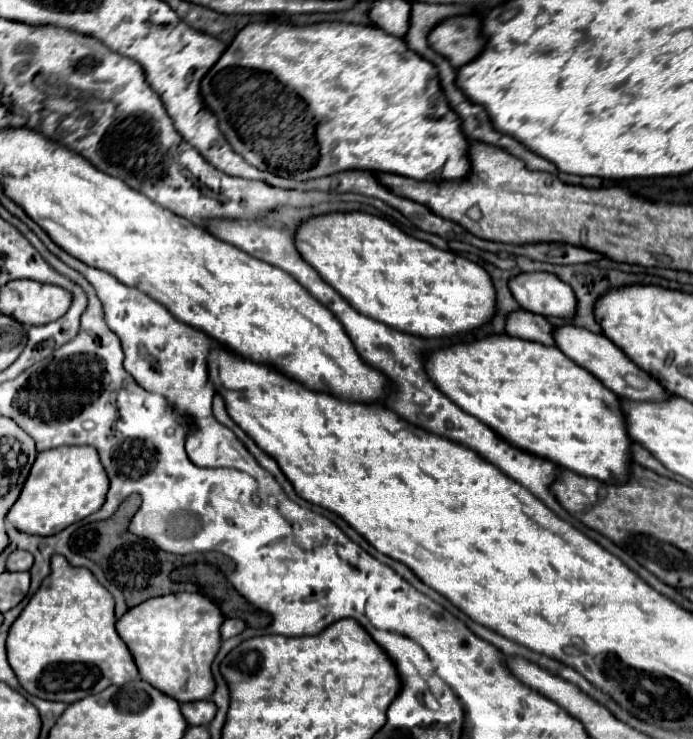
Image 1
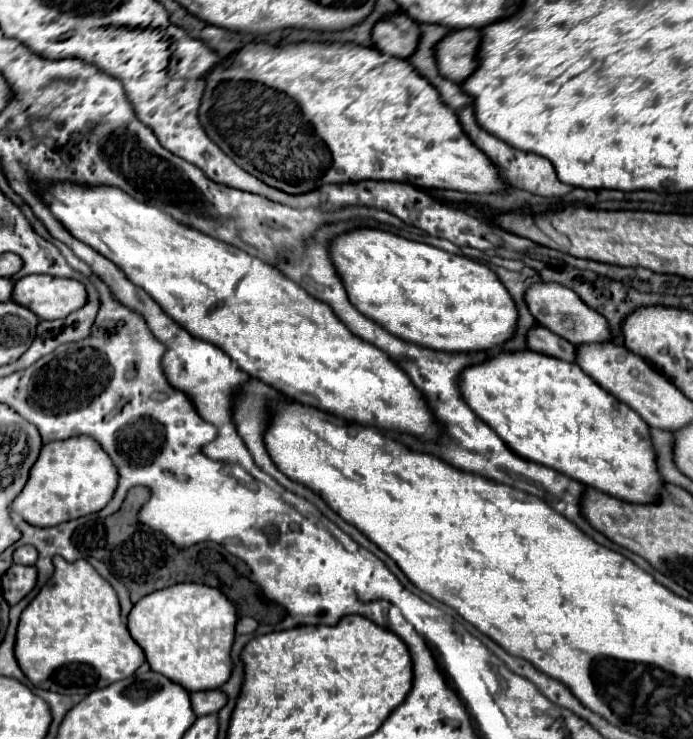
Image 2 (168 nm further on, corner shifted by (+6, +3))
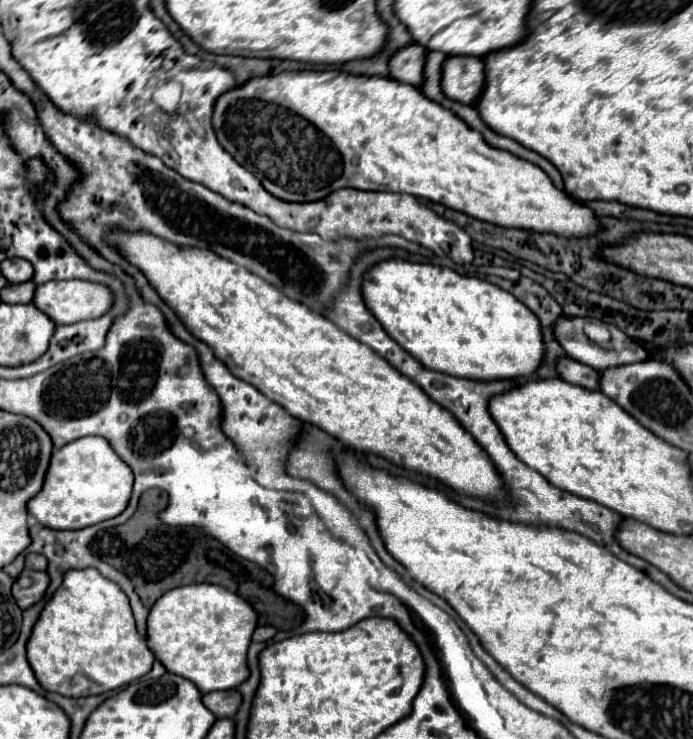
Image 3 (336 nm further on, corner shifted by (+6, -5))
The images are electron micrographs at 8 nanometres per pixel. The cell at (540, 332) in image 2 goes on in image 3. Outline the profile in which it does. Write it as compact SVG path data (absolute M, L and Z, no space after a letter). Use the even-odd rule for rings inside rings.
M563 358L559 360L557 368L565 382L587 388L587 390L599 390L599 372L593 370L591 366L585 366L571 358Z

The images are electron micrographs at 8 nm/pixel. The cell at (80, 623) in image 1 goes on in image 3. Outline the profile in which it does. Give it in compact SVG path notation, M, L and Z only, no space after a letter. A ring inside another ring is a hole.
M83 568L65 574L63 584L43 608L27 644L27 660L45 690L79 698L127 686L129 682L145 676L151 670L155 656L137 632L127 594L115 582L107 580L97 568Z

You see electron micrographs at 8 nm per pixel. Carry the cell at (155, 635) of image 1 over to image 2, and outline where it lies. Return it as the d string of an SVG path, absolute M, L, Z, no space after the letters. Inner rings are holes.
M175 584L157 590L141 598L127 616L129 634L143 648L151 670L185 686L187 692L213 690L227 682L235 622L235 606L217 588L203 584Z

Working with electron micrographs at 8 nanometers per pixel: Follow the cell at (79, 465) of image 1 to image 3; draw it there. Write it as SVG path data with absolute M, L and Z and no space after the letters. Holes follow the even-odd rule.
M101 436L73 440L53 452L41 494L29 500L29 514L43 526L79 530L121 514L133 492L133 472Z

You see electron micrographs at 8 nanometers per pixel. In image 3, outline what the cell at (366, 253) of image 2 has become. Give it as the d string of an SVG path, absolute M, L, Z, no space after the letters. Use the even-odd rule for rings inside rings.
M383 260L367 272L363 298L369 302L373 314L377 314L377 320L385 326L385 332L409 350L409 354L413 354L413 358L423 366L437 372L479 382L513 380L535 374L545 358L539 318L523 302L495 284L471 276L459 276L451 268L413 264L407 260Z

